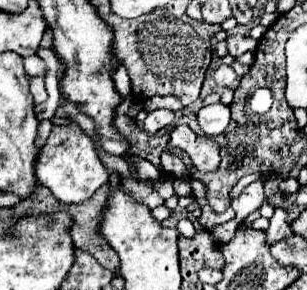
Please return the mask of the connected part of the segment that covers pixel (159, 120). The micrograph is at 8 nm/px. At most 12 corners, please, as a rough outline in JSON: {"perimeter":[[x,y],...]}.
{"perimeter":[[153,110],[145,118],[145,132],[157,134],[171,126],[171,110]]}

